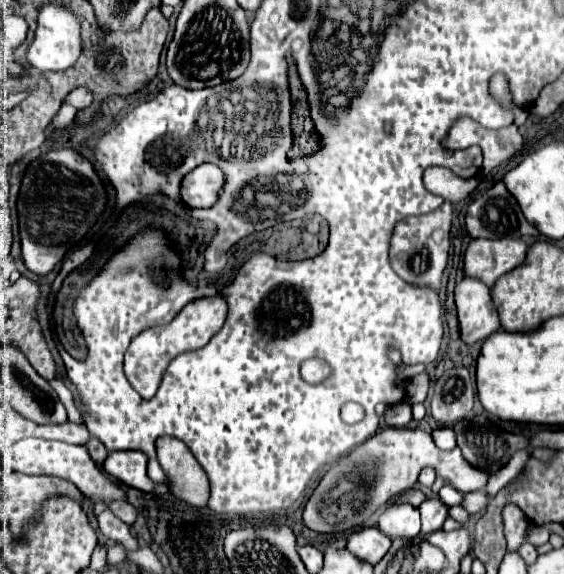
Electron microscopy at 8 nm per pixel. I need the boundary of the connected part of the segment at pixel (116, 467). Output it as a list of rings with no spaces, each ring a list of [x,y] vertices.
[[[125,450],[125,452],[111,452],[105,460],[107,472],[121,480],[127,486],[133,486],[143,492],[153,494],[167,494],[169,488],[165,484],[155,484],[149,480],[145,468],[147,468],[147,454],[139,450]]]

